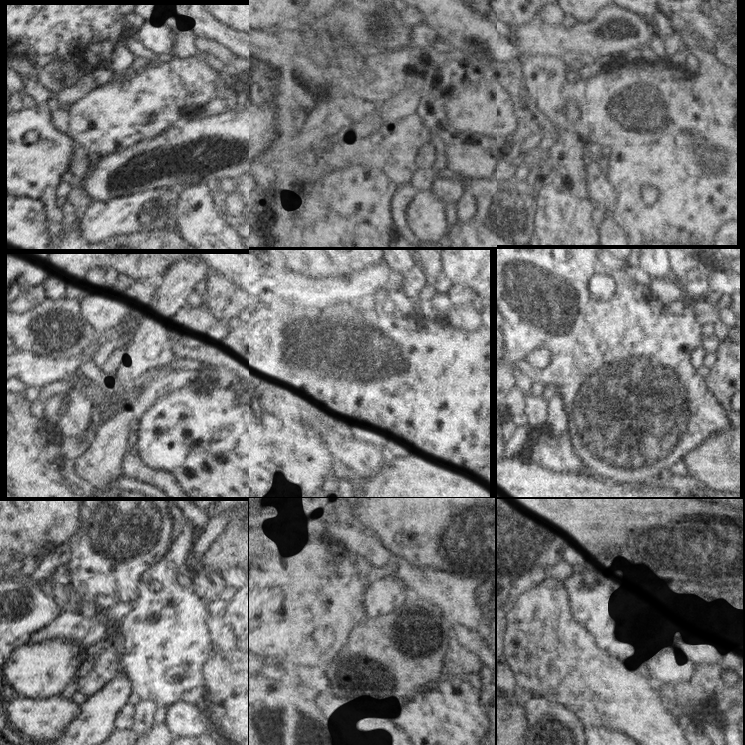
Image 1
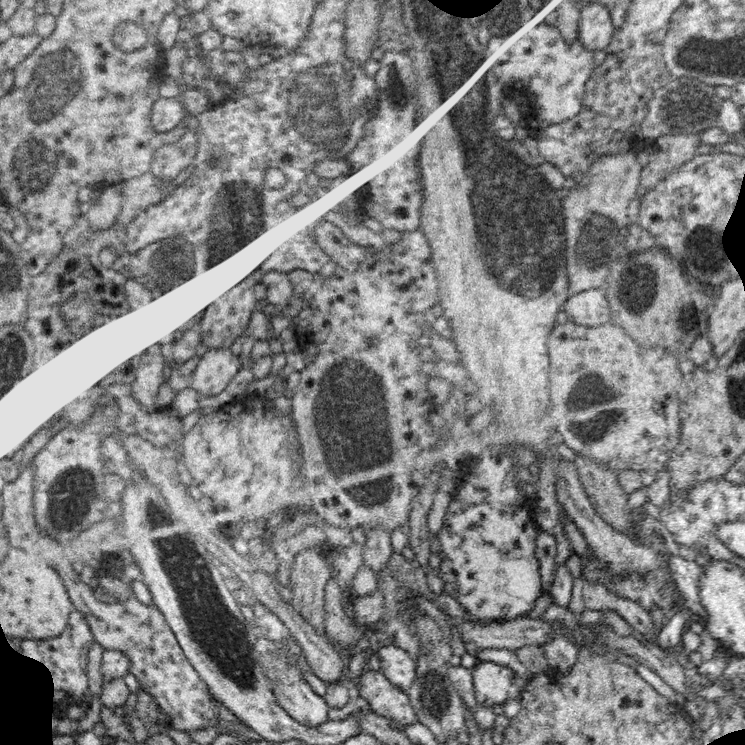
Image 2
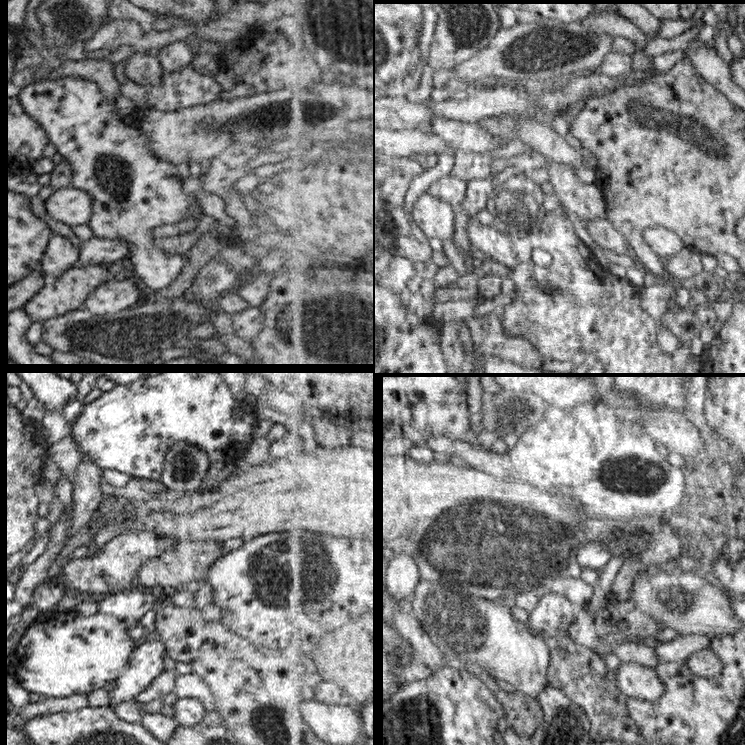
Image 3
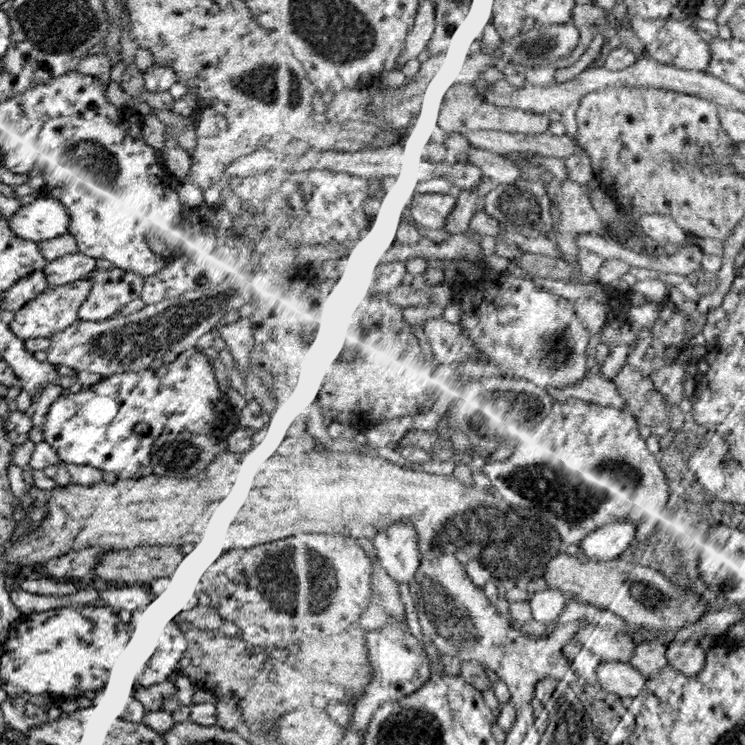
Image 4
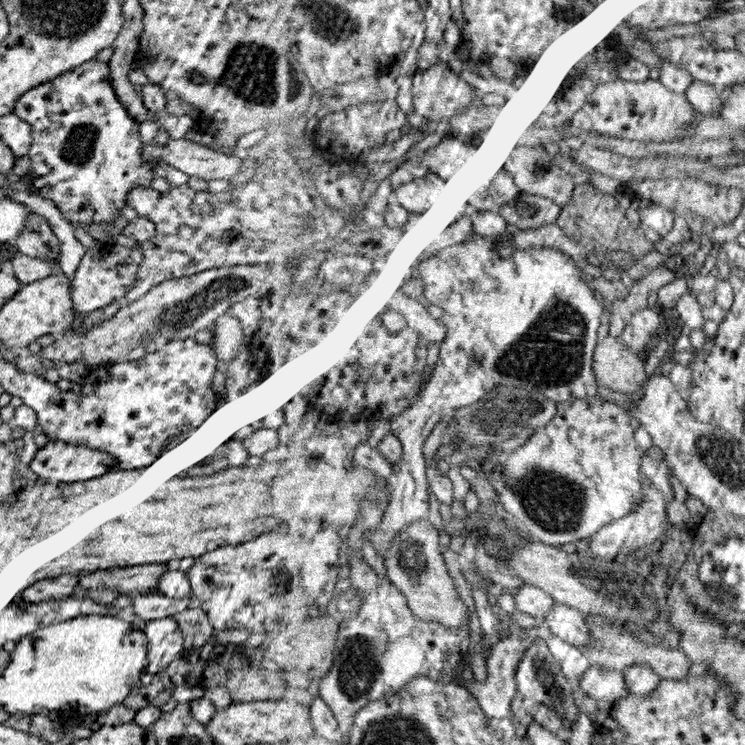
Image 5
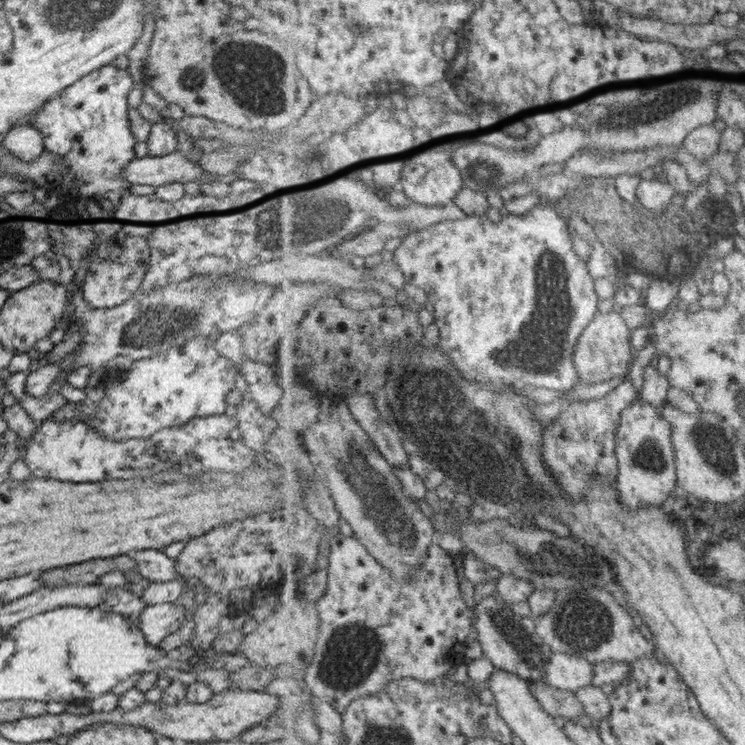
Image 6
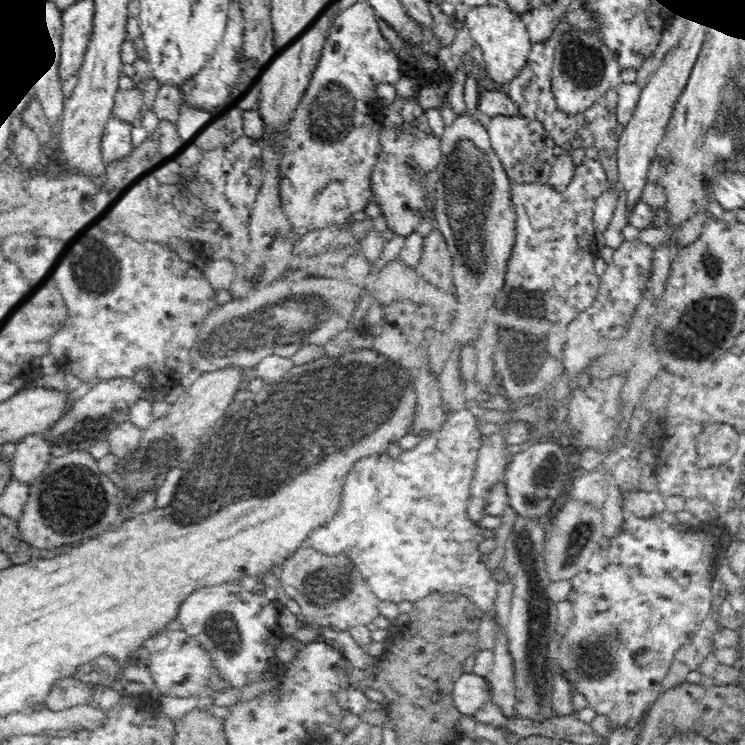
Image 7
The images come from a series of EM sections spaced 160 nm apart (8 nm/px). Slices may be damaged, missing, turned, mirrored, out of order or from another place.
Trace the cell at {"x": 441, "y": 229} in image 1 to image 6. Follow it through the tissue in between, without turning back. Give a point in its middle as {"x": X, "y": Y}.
{"x": 434, "y": 179}

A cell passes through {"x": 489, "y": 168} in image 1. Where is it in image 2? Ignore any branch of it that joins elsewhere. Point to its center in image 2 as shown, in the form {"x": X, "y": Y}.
{"x": 150, "y": 372}

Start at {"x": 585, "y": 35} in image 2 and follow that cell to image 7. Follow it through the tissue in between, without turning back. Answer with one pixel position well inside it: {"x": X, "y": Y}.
{"x": 32, "y": 454}

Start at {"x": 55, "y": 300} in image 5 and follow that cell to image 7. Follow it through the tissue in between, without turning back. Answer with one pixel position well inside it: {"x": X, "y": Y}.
{"x": 500, "y": 31}

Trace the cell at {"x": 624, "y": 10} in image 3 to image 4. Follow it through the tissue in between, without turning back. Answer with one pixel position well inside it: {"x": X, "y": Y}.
{"x": 672, "y": 42}

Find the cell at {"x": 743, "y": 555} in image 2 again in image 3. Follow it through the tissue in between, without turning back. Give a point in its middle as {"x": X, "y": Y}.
{"x": 146, "y": 662}

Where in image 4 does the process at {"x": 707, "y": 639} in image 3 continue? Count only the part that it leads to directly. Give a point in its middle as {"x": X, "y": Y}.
{"x": 649, "y": 659}

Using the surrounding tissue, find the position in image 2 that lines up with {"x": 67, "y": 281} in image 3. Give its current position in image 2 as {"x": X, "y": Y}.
{"x": 387, "y": 710}

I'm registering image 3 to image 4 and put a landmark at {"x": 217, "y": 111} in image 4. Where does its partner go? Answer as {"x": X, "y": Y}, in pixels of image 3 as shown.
{"x": 232, "y": 106}

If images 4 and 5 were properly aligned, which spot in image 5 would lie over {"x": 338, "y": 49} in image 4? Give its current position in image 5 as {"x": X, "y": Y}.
{"x": 336, "y": 45}

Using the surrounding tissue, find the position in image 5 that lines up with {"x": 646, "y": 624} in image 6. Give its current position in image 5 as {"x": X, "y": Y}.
{"x": 662, "y": 642}

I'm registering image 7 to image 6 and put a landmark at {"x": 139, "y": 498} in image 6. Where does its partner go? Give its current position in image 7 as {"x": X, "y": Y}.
{"x": 300, "y": 107}

